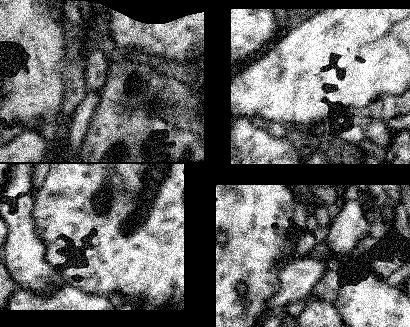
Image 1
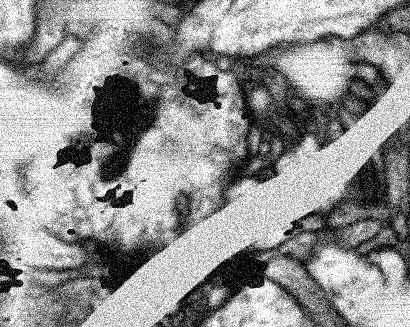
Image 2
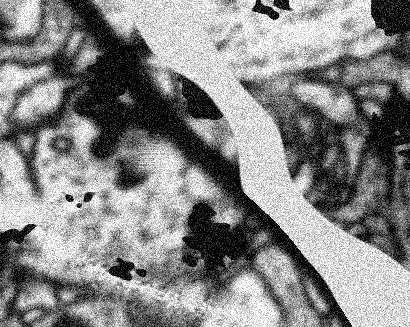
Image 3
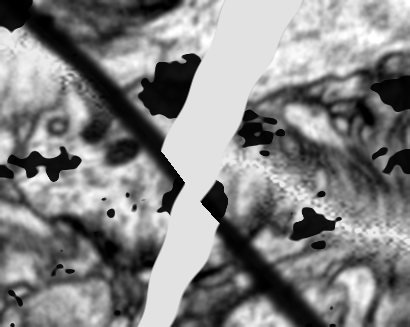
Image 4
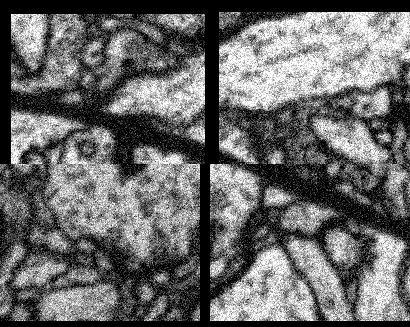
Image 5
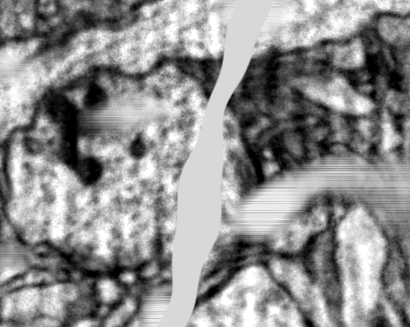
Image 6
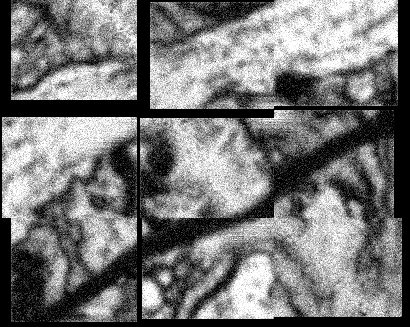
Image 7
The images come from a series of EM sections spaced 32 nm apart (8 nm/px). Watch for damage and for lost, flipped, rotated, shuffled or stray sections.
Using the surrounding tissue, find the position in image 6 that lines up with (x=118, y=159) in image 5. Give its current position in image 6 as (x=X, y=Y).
(x=62, y=152)

